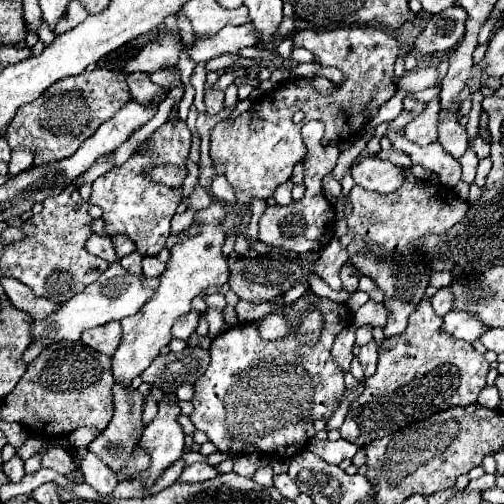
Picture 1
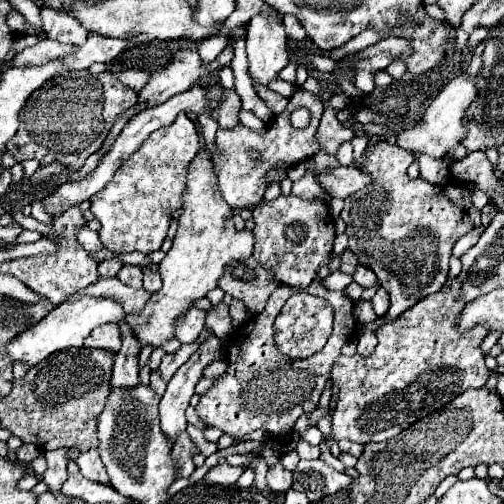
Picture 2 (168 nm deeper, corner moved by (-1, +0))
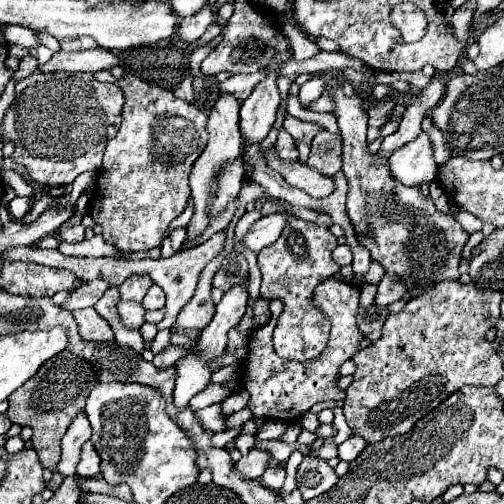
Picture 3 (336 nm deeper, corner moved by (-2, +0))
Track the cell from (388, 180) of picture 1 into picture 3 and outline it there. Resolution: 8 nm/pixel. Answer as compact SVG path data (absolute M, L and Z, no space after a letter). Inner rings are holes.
M269 147L265 151L265 159L267 163L273 165L275 171L279 171L285 181L293 187L299 187L301 191L305 191L307 195L315 197L315 199L325 199L335 191L335 179L327 177L323 173L319 173L317 169L311 169L299 161L283 161L277 157L277 149Z

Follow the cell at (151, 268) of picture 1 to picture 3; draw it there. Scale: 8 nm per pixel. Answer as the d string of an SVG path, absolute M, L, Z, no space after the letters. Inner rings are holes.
M151 285L145 299L143 299L143 305L145 309L161 309L165 305L165 293L163 289L159 289L159 285Z

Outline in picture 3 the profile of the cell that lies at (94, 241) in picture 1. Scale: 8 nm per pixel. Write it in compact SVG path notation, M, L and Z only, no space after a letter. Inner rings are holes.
M63 225L63 229L59 231L59 235L69 241L69 243L79 243L85 239L85 227L83 225L75 225L75 227L67 227Z

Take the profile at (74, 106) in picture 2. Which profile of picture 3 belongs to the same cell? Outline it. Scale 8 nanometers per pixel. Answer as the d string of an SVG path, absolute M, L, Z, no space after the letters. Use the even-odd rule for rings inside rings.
M33 73L17 81L15 101L3 117L5 137L15 141L13 159L27 167L39 185L69 185L85 171L99 171L103 151L121 125L123 91L99 83L93 73Z

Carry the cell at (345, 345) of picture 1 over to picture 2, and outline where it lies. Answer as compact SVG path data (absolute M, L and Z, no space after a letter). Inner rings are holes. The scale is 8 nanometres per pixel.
M452 279L448 283L448 291L438 291L430 297L424 297L422 301L418 301L418 305L406 309L406 313L402 313L398 321L382 325L376 331L378 345L374 353L370 353L370 357L340 355L336 359L332 377L334 385L340 387L340 393L332 421L334 439L350 439L362 445L370 441L388 441L408 429L412 423L426 417L428 413L444 407L466 389L480 389L486 385L490 369L484 365L484 353L480 349L480 343L488 335L488 329L486 325L476 325L468 333L462 333L456 321L464 305L466 301L462 301L462 283L458 279Z

